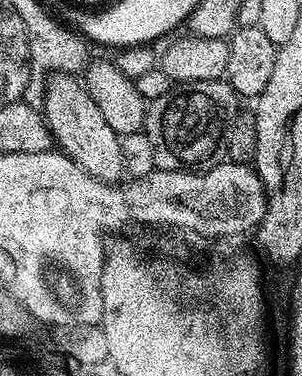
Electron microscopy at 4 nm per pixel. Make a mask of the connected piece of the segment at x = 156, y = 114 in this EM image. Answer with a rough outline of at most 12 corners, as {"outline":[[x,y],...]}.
{"outline":[[226,80],[172,85],[142,133],[161,170],[224,161],[241,99]]}

